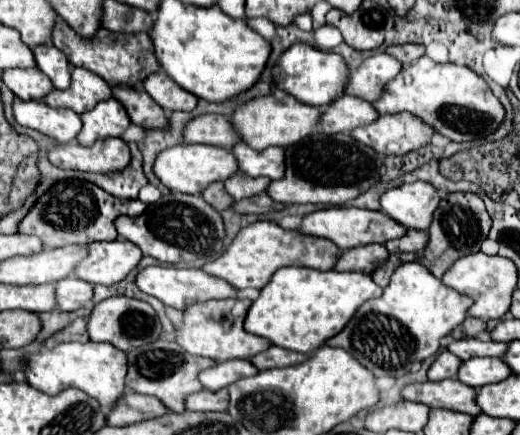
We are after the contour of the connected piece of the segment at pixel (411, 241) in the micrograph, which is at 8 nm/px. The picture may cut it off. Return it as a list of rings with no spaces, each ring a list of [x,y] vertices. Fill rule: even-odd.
[[[407,229],[407,233],[399,239],[391,239],[385,243],[389,253],[397,251],[419,251],[427,243],[427,231],[417,231],[417,229]]]

